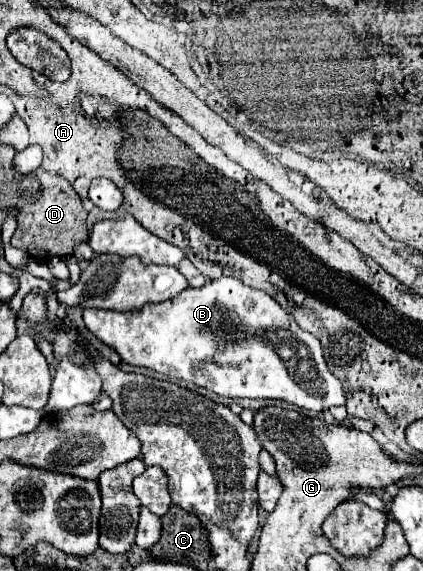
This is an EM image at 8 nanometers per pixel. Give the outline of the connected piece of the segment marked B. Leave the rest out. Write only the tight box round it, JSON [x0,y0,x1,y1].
[83,277,347,413]

